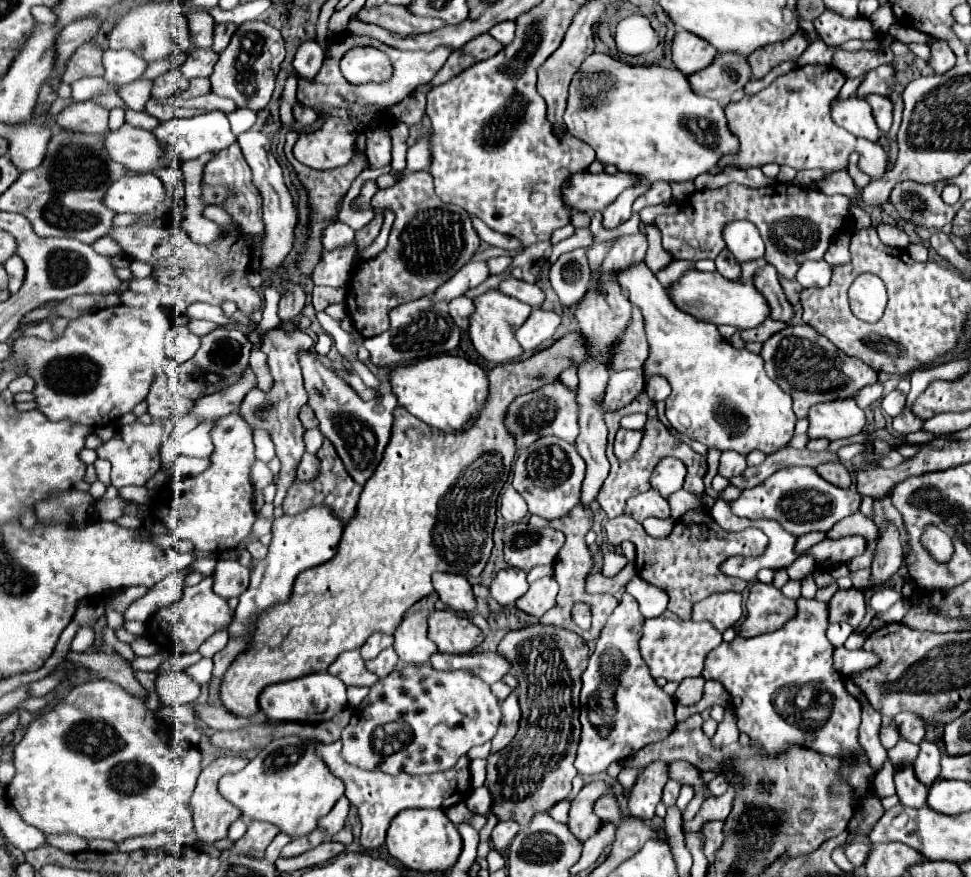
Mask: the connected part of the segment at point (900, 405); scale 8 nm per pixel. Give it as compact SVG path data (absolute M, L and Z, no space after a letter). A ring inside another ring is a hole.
M894 390L894 392L890 392L888 396L884 396L884 400L882 400L882 408L884 408L884 412L888 414L888 416L898 416L902 410L904 410L904 406L906 406L906 396L904 394L900 394L898 390Z

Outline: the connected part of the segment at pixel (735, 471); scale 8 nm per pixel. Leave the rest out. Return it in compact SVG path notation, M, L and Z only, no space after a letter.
M734 450L722 452L718 474L722 474L724 478L732 478L732 476L742 474L744 470L746 470L746 456L742 456L740 452L734 452Z

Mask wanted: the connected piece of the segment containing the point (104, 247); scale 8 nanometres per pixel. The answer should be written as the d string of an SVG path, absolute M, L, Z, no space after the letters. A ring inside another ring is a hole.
M102 236L98 238L94 244L94 250L102 256L116 256L116 254L122 254L122 250L118 248L118 244L114 244L114 240L110 240L110 236Z

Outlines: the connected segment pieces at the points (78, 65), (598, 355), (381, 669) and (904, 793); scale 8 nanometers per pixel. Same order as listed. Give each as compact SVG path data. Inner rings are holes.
M92 38L74 52L62 80L72 84L78 78L86 78L86 76L94 76L94 74L102 74L102 48Z
M592 280L590 296L586 296L582 304L578 304L578 312L574 312L574 318L576 318L576 332L578 336L582 336L586 352L588 352L586 360L578 366L578 378L580 378L578 402L582 404L582 412L580 412L580 436L576 440L576 448L586 462L586 478L580 490L580 504L590 506L590 502L596 500L610 470L610 464L606 458L608 428L604 424L602 400L604 400L604 392L608 386L608 378L610 378L610 360L612 360L614 348L632 322L632 302L622 294L622 288L616 282L606 284L602 292L594 292L594 280Z
M386 648L376 658L372 658L370 662L366 662L366 668L382 678L382 676L388 676L388 672L394 668L396 662L398 662L398 656L396 656L394 648Z
M904 766L900 772L896 772L894 782L896 782L896 794L900 798L900 804L910 806L910 808L928 806L926 804L928 788L922 788L922 784L918 784L914 770L910 766Z

